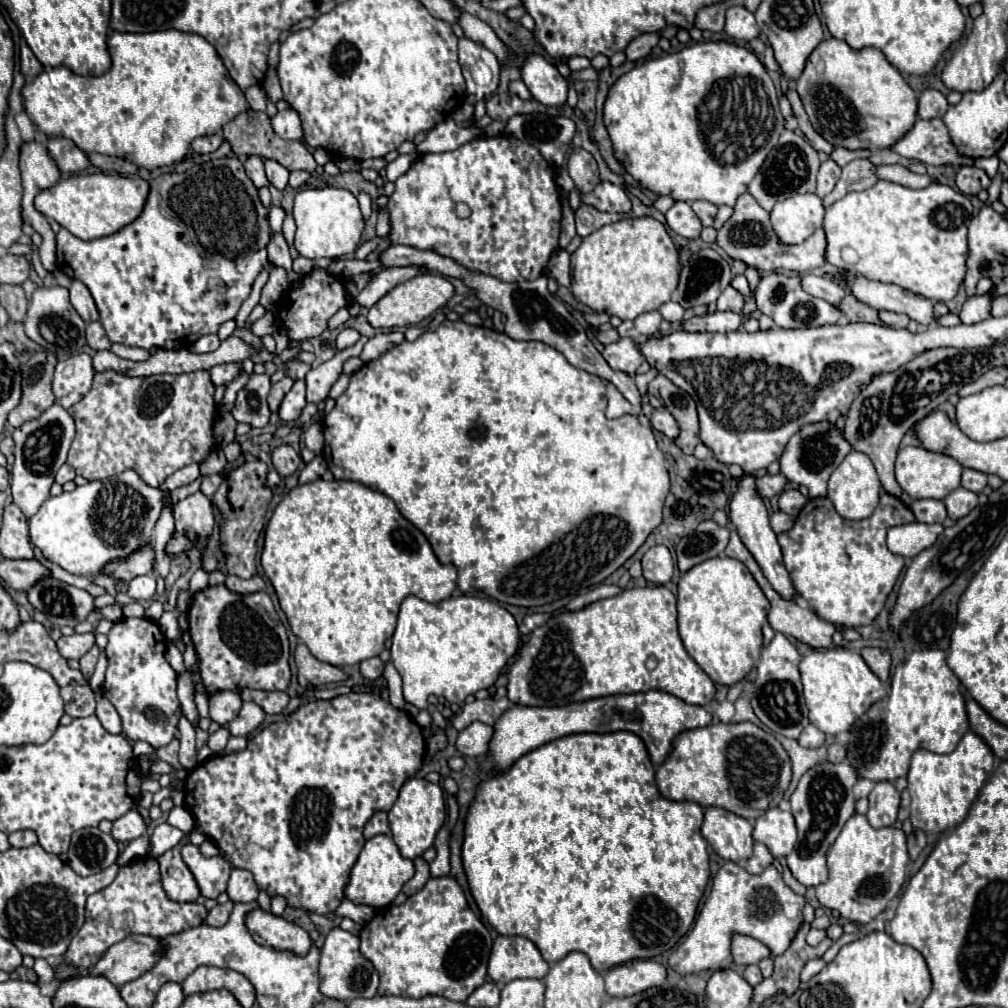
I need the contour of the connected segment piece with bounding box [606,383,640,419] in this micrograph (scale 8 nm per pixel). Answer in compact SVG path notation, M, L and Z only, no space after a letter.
M606 383L606 387L608 387L608 409L606 409L608 419L616 419L626 413L632 413L632 415L640 413L640 407L634 407L632 403L628 403L612 383Z

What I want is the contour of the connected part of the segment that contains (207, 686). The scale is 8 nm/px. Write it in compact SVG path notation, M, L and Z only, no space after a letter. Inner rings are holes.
M208 585L192 597L186 619L198 655L200 681L208 697L222 691L288 689L292 677L288 665L288 637L278 613L274 611L272 599L264 591L238 595L228 591L226 585Z

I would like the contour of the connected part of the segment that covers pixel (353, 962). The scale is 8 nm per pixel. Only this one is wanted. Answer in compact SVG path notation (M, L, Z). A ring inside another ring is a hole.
M334 927L324 941L320 957L320 991L338 1001L350 1001L356 997L374 997L378 989L378 971L374 965L362 957L360 939L340 927Z

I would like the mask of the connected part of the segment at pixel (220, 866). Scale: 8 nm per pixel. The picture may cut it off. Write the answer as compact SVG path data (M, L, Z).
M184 845L182 851L182 861L188 865L188 869L192 871L202 897L208 899L216 899L220 893L226 891L226 883L230 879L230 861L222 859L222 857L204 857L198 849L198 845Z

